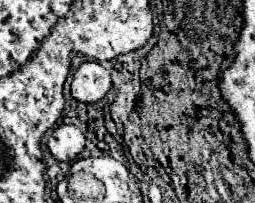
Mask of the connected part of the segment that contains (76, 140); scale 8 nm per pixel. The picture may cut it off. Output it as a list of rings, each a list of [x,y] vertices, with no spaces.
[[[59,125],[49,137],[47,147],[57,161],[75,161],[85,147],[85,135],[75,125]]]

